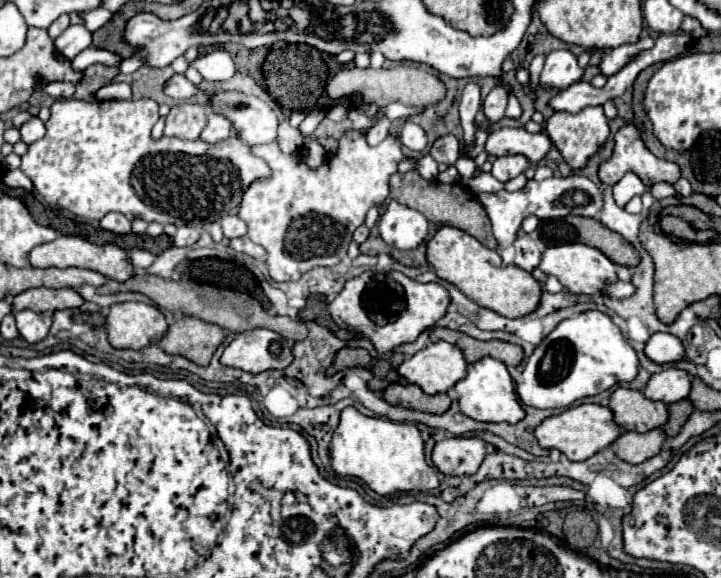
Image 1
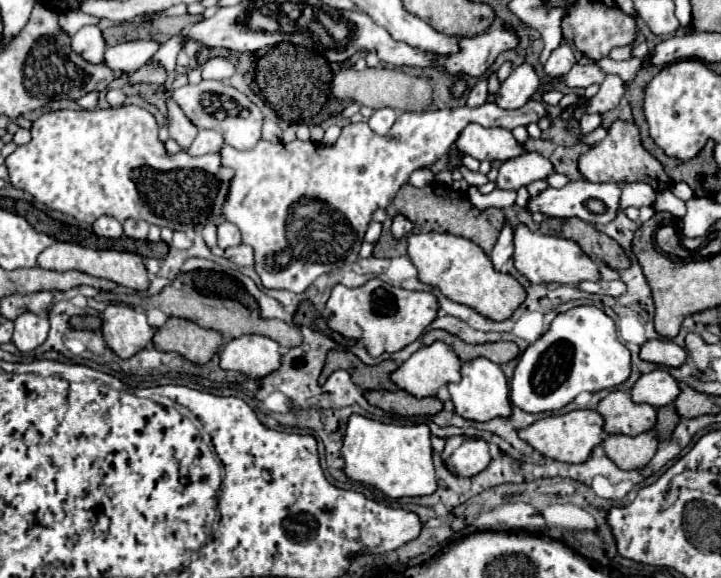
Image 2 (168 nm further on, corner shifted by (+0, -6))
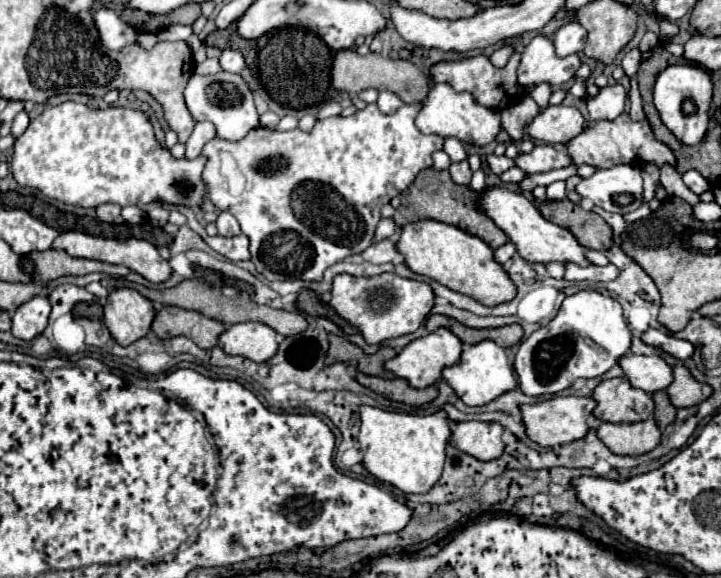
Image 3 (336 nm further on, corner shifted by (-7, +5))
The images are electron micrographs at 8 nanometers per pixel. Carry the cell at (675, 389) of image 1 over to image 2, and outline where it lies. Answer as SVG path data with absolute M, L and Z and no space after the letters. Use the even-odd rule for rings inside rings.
M661 369L643 373L631 387L631 399L635 403L647 403L653 407L663 407L675 401L679 395L679 383Z

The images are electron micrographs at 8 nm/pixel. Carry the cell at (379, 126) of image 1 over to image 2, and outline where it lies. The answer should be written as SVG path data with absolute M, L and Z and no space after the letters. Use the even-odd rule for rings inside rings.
M383 107L383 109L373 111L373 115L369 117L369 127L375 133L385 135L391 129L391 125L395 123L395 119L397 119L397 111L395 109L389 109L389 107Z

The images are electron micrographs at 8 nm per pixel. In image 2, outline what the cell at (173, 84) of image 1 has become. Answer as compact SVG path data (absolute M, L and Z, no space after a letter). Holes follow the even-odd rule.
M201 81L197 85L185 85L173 91L173 99L183 109L183 113L189 117L189 121L197 129L215 129L223 135L225 145L231 145L239 151L255 147L255 143L261 139L261 125L263 125L263 113L257 109L255 103L247 99L241 91L235 87L223 85L221 81Z

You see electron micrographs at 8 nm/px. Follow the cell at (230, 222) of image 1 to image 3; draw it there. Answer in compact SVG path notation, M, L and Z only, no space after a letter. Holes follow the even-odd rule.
M222 212L218 216L218 220L216 220L216 226L218 226L218 234L220 236L236 236L236 234L242 232L238 220L230 212Z

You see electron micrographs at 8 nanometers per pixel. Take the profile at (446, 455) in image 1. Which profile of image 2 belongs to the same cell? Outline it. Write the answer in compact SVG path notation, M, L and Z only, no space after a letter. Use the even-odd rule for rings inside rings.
M449 437L441 459L453 475L473 477L491 463L489 443L473 437Z

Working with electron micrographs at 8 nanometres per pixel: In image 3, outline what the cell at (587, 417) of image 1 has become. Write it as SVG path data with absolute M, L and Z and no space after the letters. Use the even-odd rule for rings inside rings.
M558 396L544 402L538 402L534 406L522 406L522 420L526 426L526 434L540 446L558 446L558 444L570 444L576 440L582 440L590 426L588 418L592 418L592 410L596 408L594 398L580 398L580 396Z

